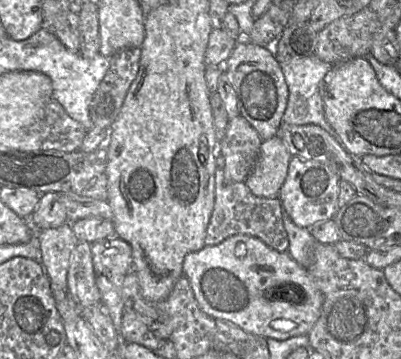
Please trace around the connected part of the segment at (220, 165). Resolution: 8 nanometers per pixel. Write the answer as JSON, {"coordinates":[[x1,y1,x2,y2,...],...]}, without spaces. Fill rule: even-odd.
{"coordinates":[[218,156,215,171,215,203,207,227,206,246,218,245,233,235,257,237,267,246,278,251,287,252,289,239,283,223,282,204,279,198,255,196,245,182,230,182,225,178,225,159]]}

